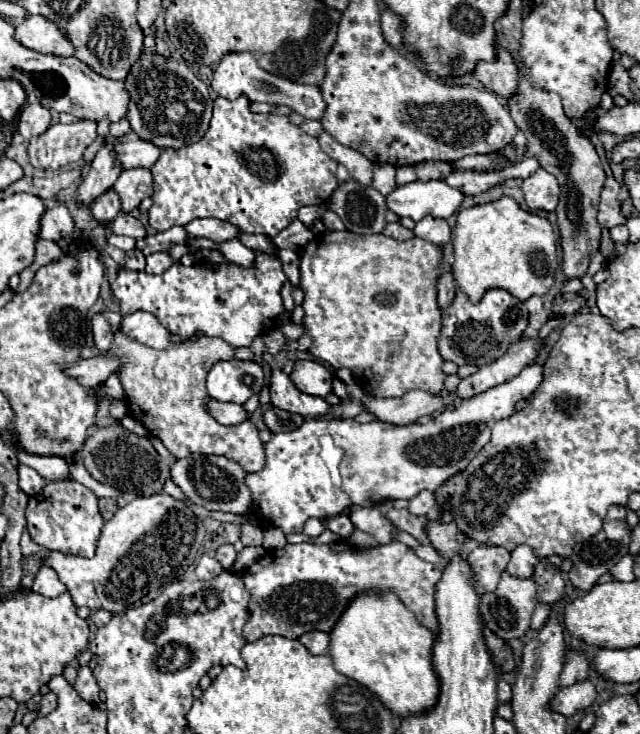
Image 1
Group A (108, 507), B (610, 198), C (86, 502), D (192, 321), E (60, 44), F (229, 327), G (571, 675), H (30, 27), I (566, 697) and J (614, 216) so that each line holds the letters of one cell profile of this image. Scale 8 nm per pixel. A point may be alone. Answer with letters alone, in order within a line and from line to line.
A
B J
C
D F
E H
G
I

